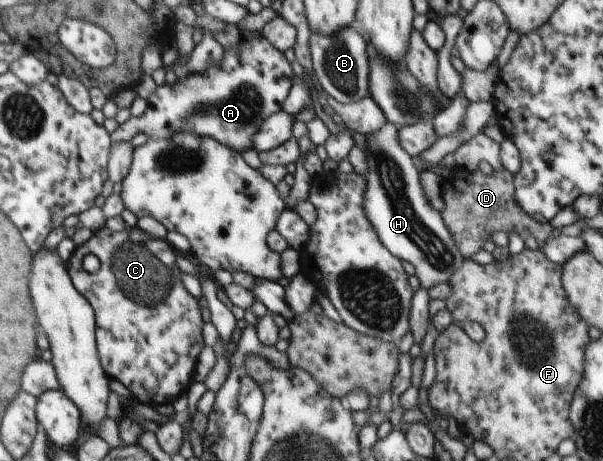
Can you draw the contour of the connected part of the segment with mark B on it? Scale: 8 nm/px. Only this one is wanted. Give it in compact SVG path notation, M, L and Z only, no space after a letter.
M349 26L334 35L311 34L310 52L313 71L318 76L325 92L340 103L349 104L359 102L370 94L368 86L368 72L370 60L367 40L355 26Z

